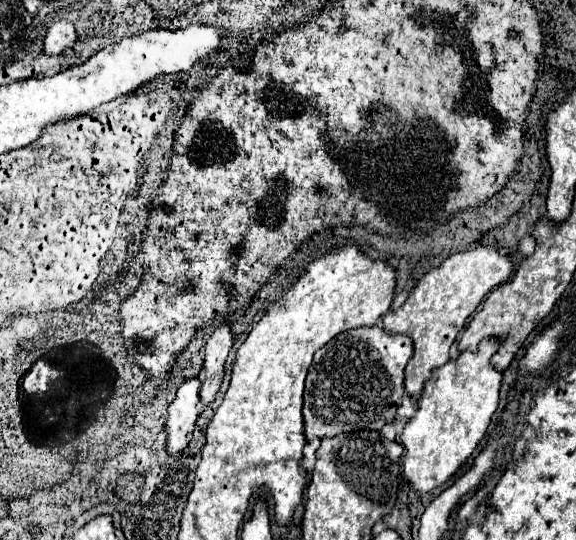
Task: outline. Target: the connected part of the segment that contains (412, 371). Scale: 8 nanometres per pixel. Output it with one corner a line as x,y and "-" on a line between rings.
479,245
471,251
455,253
447,257
439,267
425,273
405,305
397,311
383,315
383,329
389,335
407,335
415,343
415,353
405,369
405,391
417,397
423,391
423,383
431,377
435,367
449,361
449,347
457,333
465,325
467,317
477,309
489,291
505,283
513,273
513,261
509,255
501,255
493,245

